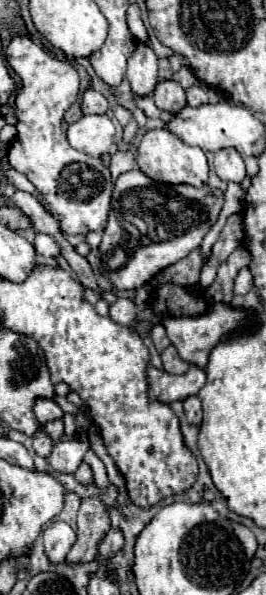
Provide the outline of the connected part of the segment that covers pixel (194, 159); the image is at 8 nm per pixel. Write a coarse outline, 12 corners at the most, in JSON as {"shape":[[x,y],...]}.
{"shape":[[167,128],[149,130],[135,154],[157,182],[205,186],[205,152]]}

